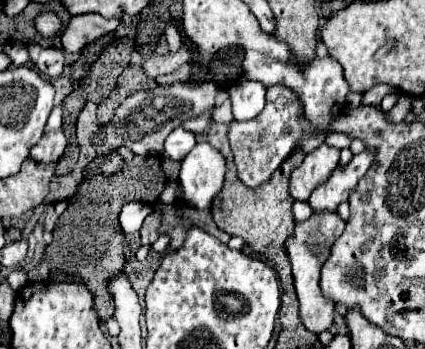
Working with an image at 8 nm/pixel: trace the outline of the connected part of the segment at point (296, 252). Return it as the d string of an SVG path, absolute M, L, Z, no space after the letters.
M338 213L312 215L308 221L296 223L294 235L286 243L290 263L292 263L294 287L296 287L297 298L300 301L300 319L306 325L306 329L312 333L326 331L334 321L334 303L330 299L326 299L320 291L320 269L326 263L330 249L332 249L334 241L342 235L344 227L346 227L346 223L340 219Z

